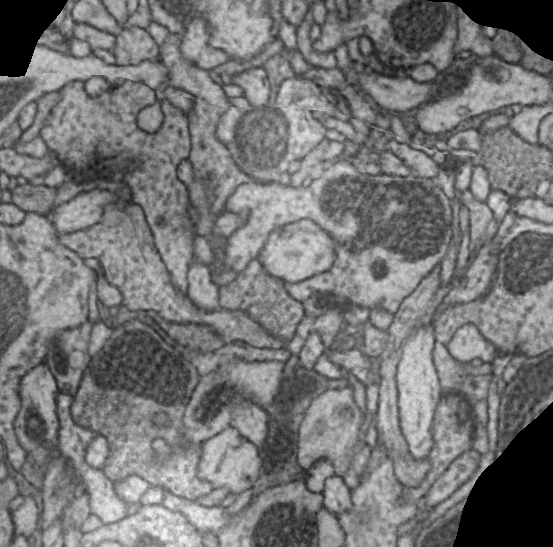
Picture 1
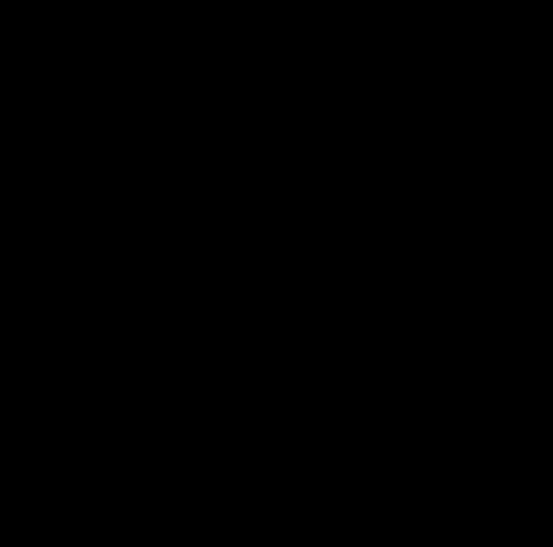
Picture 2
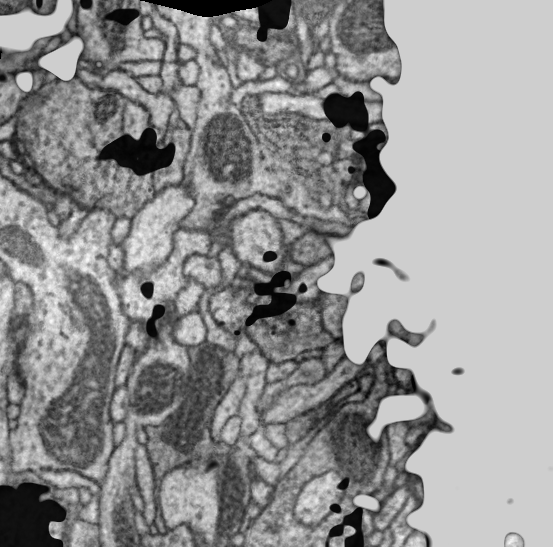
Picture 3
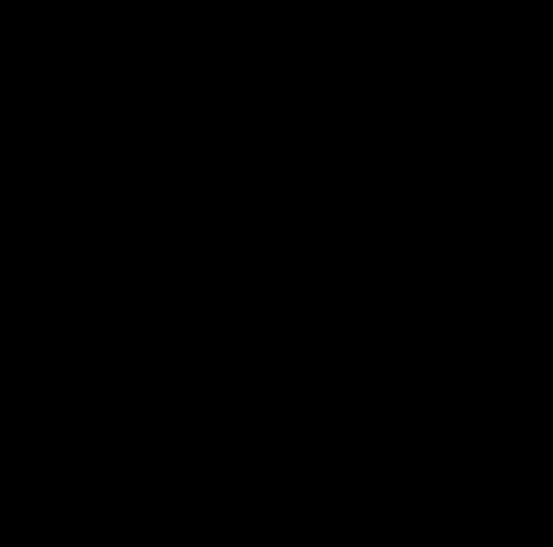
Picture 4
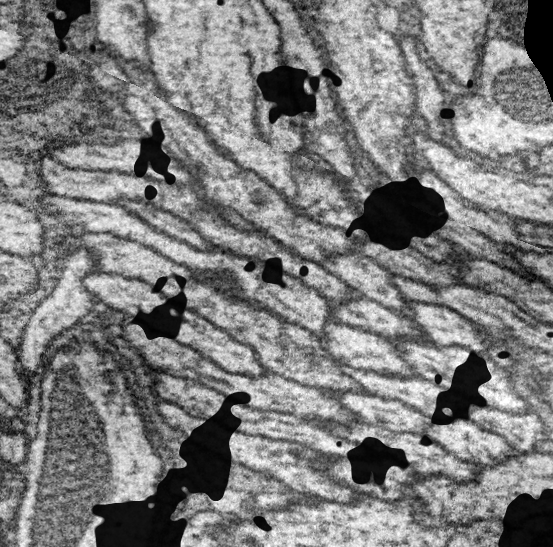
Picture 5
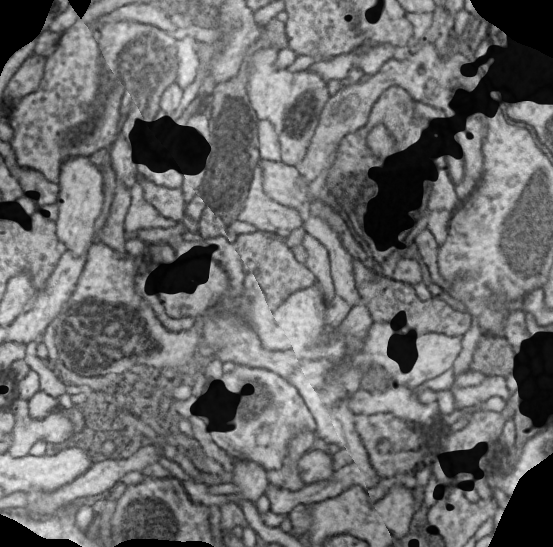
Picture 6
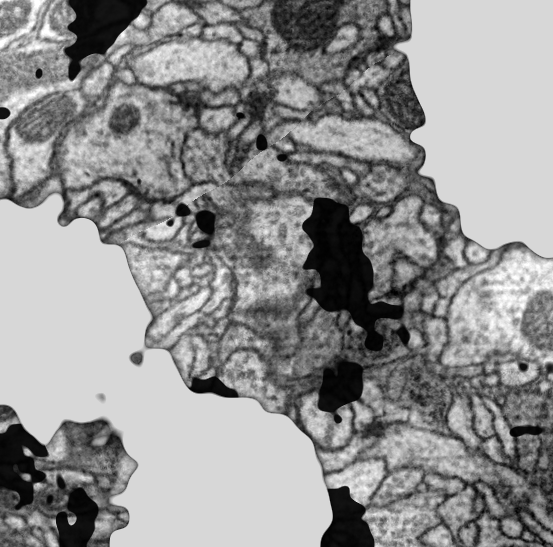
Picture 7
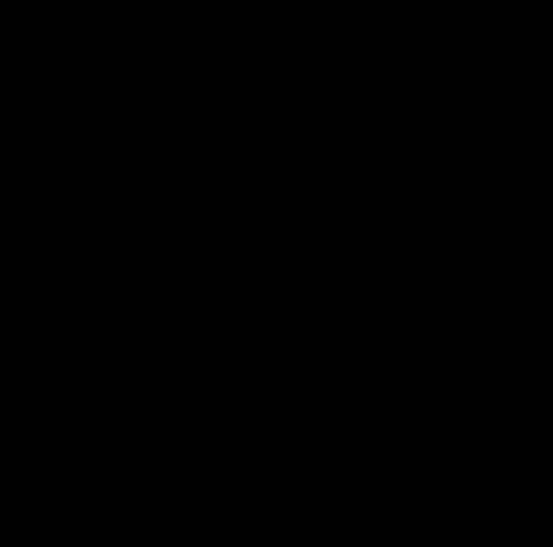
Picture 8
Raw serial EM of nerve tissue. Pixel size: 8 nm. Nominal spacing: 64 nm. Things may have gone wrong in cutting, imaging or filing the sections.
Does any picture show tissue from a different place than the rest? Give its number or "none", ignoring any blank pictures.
5

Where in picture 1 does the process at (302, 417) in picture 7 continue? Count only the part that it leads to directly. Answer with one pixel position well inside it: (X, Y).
(298, 251)

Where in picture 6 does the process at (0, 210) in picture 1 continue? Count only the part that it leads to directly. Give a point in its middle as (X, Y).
(515, 333)

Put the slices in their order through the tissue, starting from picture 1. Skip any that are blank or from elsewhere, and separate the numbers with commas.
1, 6, 3, 7

